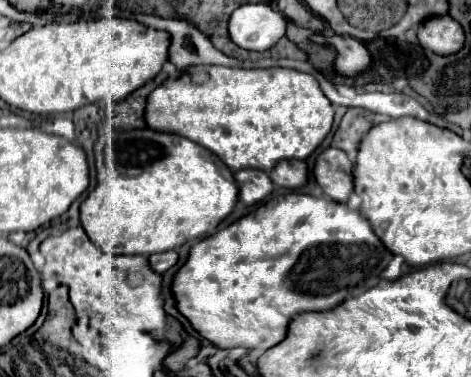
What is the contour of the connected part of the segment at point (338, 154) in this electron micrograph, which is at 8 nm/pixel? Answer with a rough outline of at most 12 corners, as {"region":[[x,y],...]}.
{"region":[[343,150],[317,156],[313,178],[335,202],[353,194],[355,162]]}

